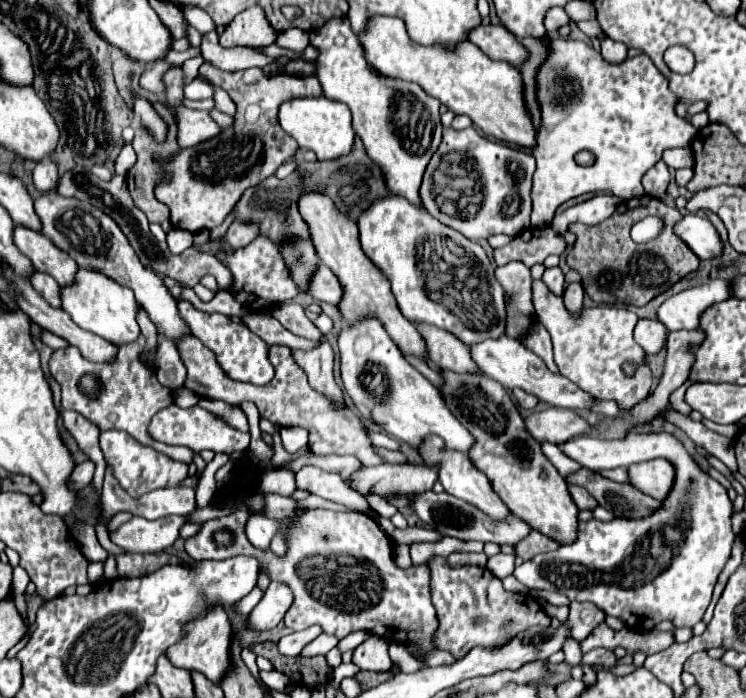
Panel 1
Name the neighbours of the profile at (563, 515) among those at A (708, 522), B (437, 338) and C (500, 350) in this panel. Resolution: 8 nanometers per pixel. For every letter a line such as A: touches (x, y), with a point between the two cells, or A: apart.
A: touches (575, 538)
B: touches (461, 374)
C: touches (494, 379)

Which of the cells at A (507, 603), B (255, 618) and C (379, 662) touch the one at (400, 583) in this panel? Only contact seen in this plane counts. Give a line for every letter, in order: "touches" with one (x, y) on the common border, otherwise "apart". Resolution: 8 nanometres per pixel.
A: touches (437, 615)
B: touches (291, 593)
C: touches (379, 636)

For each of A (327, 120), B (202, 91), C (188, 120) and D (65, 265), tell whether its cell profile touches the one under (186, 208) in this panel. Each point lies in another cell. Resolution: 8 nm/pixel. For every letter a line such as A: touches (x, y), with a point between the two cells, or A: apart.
A: touches (282, 127)
B: touches (206, 80)
C: touches (201, 142)
D: apart

